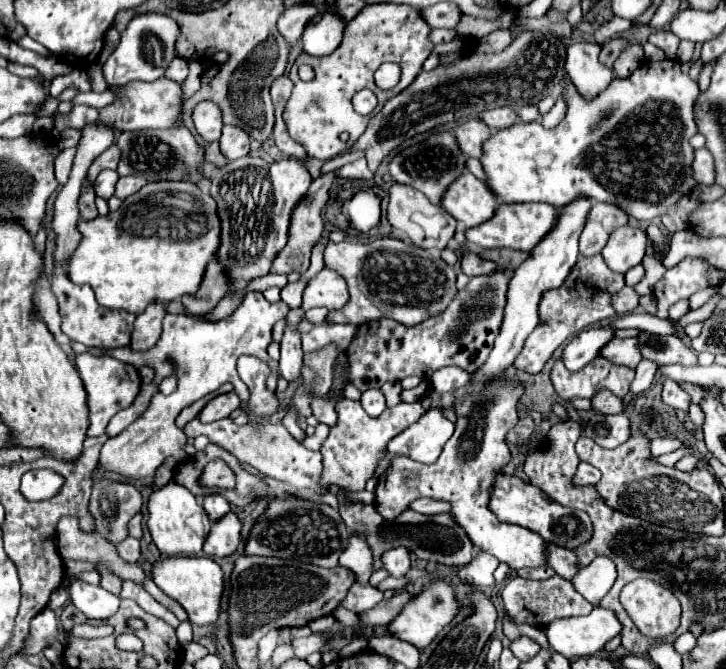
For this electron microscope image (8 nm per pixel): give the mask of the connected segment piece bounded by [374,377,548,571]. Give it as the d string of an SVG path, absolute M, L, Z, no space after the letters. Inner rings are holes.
M506 377L506 381L498 381L496 385L470 395L470 399L456 403L456 431L444 445L436 463L422 465L408 457L398 457L394 459L392 467L378 479L374 499L378 513L386 519L394 519L420 497L450 501L450 513L454 515L456 523L464 527L476 549L494 555L498 561L508 563L510 569L516 571L522 567L546 567L548 541L544 543L544 537L526 527L498 521L498 517L488 509L496 473L500 473L512 459L506 445L506 435L518 423L516 405L522 393L522 385L516 379Z

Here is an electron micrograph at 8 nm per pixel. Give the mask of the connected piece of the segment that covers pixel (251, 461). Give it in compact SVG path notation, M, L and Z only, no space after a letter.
M230 417L214 421L214 423L202 423L200 419L192 419L184 427L184 433L186 433L186 437L192 437L192 439L198 435L206 435L212 443L222 445L232 455L236 455L242 463L258 469L266 477L286 481L298 489L310 489L310 491L314 489L320 495L326 493L326 489L320 489L316 485L316 481L322 473L322 455L318 451L310 451L310 449L302 447L280 423L256 423L256 425L240 427Z

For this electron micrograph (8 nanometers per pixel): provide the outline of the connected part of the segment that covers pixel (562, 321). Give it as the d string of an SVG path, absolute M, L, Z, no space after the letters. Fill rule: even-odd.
M600 255L594 257L578 257L576 267L564 281L560 289L546 291L542 301L540 301L540 319L546 321L546 325L538 325L530 335L528 341L524 343L522 353L514 361L514 367L526 373L540 373L544 363L554 355L554 351L572 335L580 333L582 329L590 327L592 323L608 321L616 313L610 305L610 299L614 293L618 293L624 287L624 275L622 273L612 273L608 265L604 265L604 259ZM574 271L578 273L578 279L574 283Z

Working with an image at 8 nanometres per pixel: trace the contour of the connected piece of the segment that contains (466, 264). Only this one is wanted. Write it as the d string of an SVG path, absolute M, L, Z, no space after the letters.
M468 251L464 253L462 261L460 261L460 269L464 275L468 277L476 277L476 275L488 275L488 273L496 273L498 265L494 261L484 261L480 259L476 253Z

